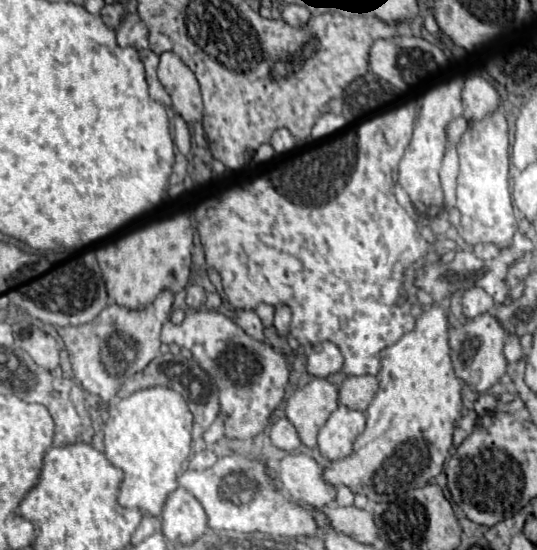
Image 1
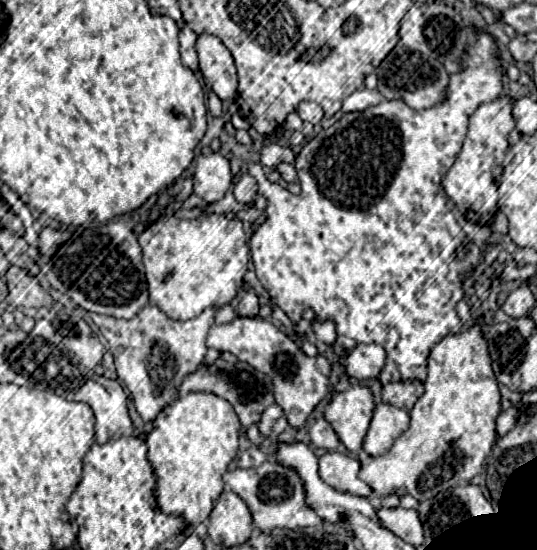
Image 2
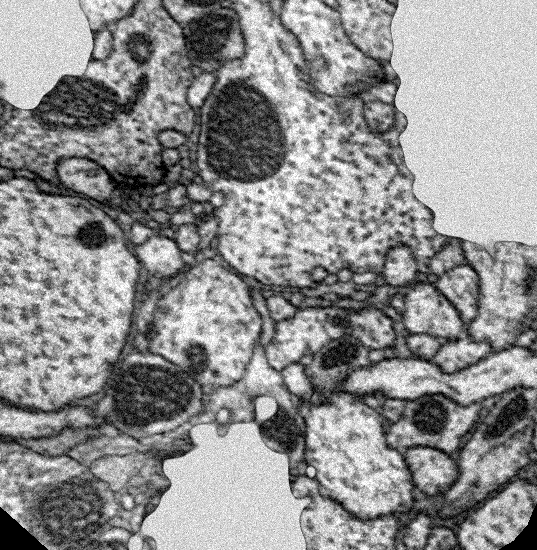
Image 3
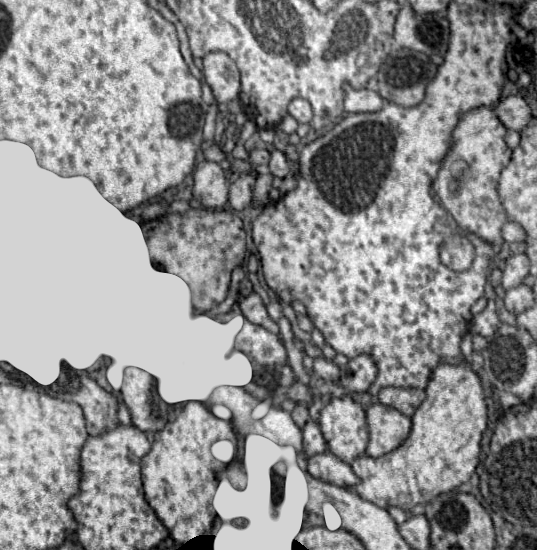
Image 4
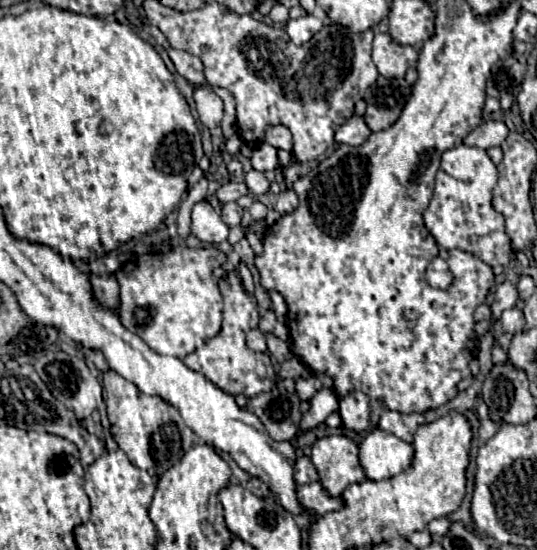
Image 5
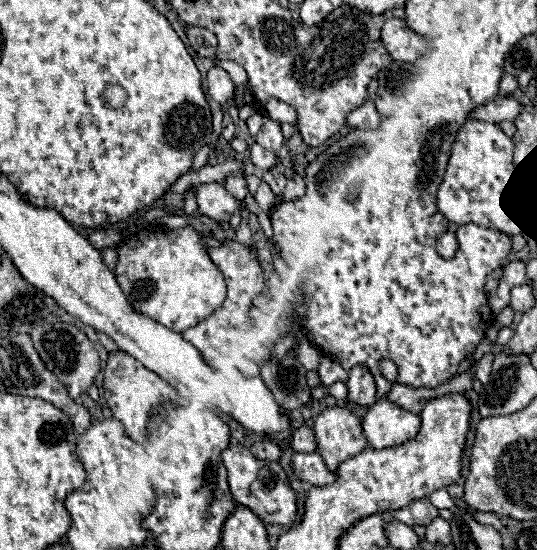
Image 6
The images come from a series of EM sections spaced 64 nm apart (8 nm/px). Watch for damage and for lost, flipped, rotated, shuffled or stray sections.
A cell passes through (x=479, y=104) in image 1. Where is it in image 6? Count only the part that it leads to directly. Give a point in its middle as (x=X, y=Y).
(x=501, y=110)

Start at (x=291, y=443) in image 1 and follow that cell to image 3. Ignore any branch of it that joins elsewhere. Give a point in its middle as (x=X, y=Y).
(x=421, y=345)

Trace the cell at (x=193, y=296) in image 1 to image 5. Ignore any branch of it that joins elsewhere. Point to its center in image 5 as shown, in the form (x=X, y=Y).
(x=256, y=340)

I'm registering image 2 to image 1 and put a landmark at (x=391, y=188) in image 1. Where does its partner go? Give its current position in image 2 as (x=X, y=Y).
(x=438, y=190)

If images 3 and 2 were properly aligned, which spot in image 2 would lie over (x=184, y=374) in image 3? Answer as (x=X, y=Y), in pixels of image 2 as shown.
(x=138, y=278)

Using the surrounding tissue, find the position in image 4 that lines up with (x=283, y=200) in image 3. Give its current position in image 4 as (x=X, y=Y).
(x=334, y=236)

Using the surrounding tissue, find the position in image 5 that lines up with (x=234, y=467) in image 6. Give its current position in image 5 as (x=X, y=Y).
(x=231, y=504)

